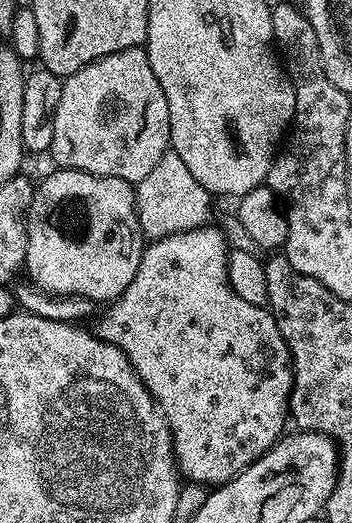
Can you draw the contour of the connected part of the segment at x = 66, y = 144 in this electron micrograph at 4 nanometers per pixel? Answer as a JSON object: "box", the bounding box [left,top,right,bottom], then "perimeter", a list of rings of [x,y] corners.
{"box":[49,48,170,183],"perimeter":[[[146,48],[126,49],[125,51],[117,51],[113,55],[105,55],[93,63],[81,67],[81,71],[69,75],[63,81],[61,103],[57,103],[57,111],[53,115],[53,143],[49,150],[49,157],[56,161],[54,164],[58,168],[76,169],[77,171],[85,171],[94,177],[112,177],[113,179],[138,183],[141,179],[145,179],[145,175],[149,175],[149,171],[153,171],[153,167],[157,167],[163,154],[168,152],[170,144],[169,103],[165,103],[165,91],[161,91],[161,83],[157,83],[157,75],[153,75],[153,67],[149,67]]]}

